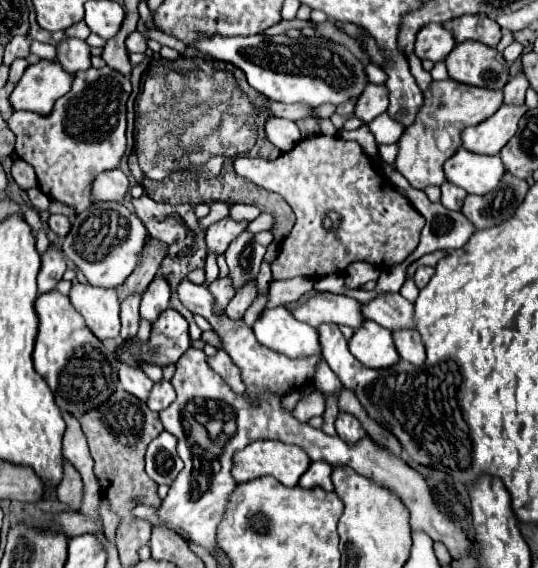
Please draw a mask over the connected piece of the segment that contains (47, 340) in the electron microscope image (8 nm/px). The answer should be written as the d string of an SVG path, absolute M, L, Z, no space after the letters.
M51 291L39 295L35 301L35 311L39 317L39 333L33 351L35 371L45 379L51 393L55 395L55 403L61 411L71 413L73 417L81 417L87 409L97 409L115 393L119 385L119 363L109 345L99 341L85 325L79 311L73 309L69 297L59 291Z

